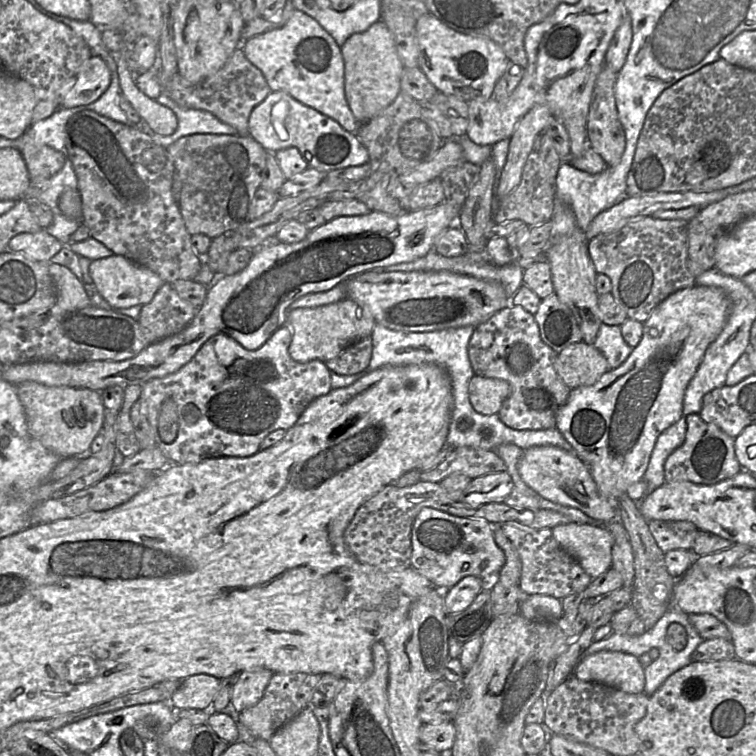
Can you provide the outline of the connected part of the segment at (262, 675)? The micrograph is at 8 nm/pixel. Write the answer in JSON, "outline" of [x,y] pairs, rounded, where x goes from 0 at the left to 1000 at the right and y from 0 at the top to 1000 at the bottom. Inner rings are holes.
{"outline":[[[349,884],[332,885],[316,890],[306,919],[306,943],[316,944],[337,933],[348,922],[361,893],[360,888]]]}

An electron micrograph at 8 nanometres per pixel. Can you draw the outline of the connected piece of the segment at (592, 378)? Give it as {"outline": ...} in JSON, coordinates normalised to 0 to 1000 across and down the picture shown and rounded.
{"outline":[[[771,451],[741,464],[733,487],[739,500],[754,515],[784,509],[808,489],[800,471],[784,455]]]}

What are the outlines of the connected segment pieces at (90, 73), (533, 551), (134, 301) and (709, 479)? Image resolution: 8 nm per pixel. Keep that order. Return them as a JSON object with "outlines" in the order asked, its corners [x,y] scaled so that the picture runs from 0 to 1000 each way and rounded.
{"outlines":[[[[132,75],[112,81],[99,101],[98,112],[83,127],[79,143],[94,143],[127,134],[144,115],[148,95]]],[[[672,690],[661,697],[687,733],[690,745],[687,778],[694,787],[717,786],[742,794],[770,783],[784,769],[765,742],[734,714],[729,698],[708,700],[684,690]]],[[[160,337],[123,344],[118,364],[128,386],[151,407],[171,407],[200,399],[218,373],[205,360]]],[[[925,546],[911,549],[907,558],[905,586],[880,610],[880,639],[911,636],[919,640],[940,642],[967,632],[981,623],[972,602],[972,579],[960,574],[948,562],[930,557]]]]}

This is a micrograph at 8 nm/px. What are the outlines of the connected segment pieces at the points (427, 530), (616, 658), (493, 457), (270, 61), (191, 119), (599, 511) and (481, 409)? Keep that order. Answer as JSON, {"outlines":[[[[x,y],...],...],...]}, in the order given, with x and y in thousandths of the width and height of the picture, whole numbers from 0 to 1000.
{"outlines":[[[[569,671],[560,672],[549,685],[544,717],[544,749],[585,782],[598,778],[618,762],[631,762],[644,774],[660,761],[669,742],[667,730],[655,717],[653,694],[647,689],[631,684],[607,684]]],[[[794,861],[771,869],[758,893],[769,901],[790,902],[827,917],[852,915],[853,890],[845,872],[817,861]]],[[[608,591],[599,594],[575,619],[558,624],[557,635],[582,639],[598,627],[612,627],[628,634],[664,623],[669,623],[669,615],[653,595]]],[[[388,12],[373,36],[336,48],[319,60],[328,81],[347,95],[358,122],[377,122],[443,159],[458,173],[471,176],[478,163],[468,155],[456,128],[451,63],[419,28]]],[[[214,123],[206,134],[222,143],[225,143],[233,152],[235,159],[234,171],[225,179],[212,179],[205,176],[190,161],[176,164],[181,167],[188,175],[200,180],[201,185],[220,196],[235,184],[258,177],[287,177],[287,179],[315,179],[313,172],[291,160],[279,149],[271,146],[250,144],[235,139],[221,123]]],[[[709,590],[692,597],[685,623],[692,636],[718,659],[762,672],[788,688],[819,688],[813,665],[798,657],[774,612],[761,601],[734,590]]],[[[628,495],[620,505],[620,529],[635,548],[659,548],[664,534],[676,520],[672,505]]]]}

